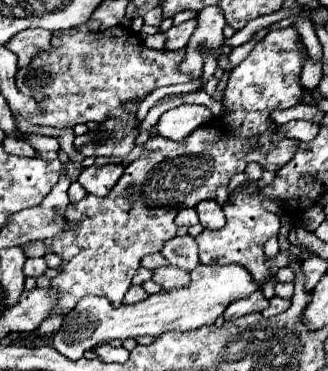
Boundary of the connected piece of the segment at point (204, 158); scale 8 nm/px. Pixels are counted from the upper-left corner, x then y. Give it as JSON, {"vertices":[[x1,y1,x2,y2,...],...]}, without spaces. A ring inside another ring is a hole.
{"vertices":[[293,26,269,32,253,48,247,60,243,60,239,66,231,70,229,84,225,90,227,116,213,118,211,122,207,122,205,126,199,126,189,138,181,142,173,142,161,136,151,138,149,142,145,142,147,154,139,156,125,168,125,174,119,178,119,182,113,186,113,190,105,198,87,194,83,200,69,204,65,216,73,220,75,226,63,234,53,236,51,240,45,240,49,250,63,258,63,264,59,266,61,272,51,280,51,288,59,296,59,308,53,314,65,314,73,310,77,302,89,294,105,296,115,308,121,306,123,296,131,286,131,278,139,268,141,258,145,254,159,252,161,246,175,236,177,226,173,218,177,216,179,210,193,208,203,200,213,200,215,190,219,186,229,184,231,176,237,172,243,172,249,162,257,162,267,170,279,170,289,160,297,142,273,134,271,128,275,124,269,120,269,114,277,108,291,108,301,102,303,88,299,86,299,74,301,74,303,62,301,62,297,42,299,42,299,34]]}

